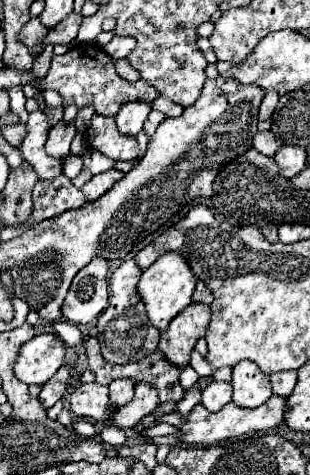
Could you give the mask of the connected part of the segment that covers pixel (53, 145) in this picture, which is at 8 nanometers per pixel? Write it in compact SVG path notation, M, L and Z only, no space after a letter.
M63 119L57 121L57 123L51 127L51 131L49 131L47 153L49 153L49 155L67 157L73 137L75 137L75 121L71 121L71 123L65 123Z

